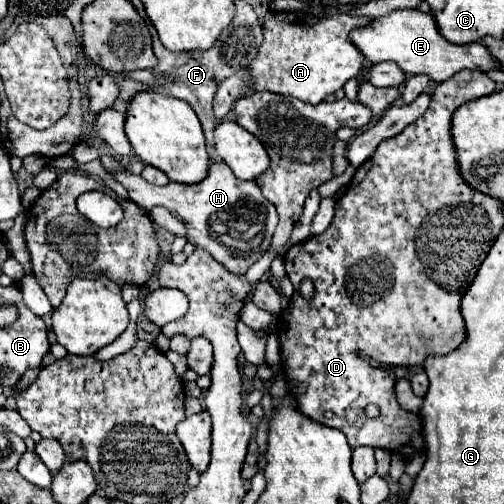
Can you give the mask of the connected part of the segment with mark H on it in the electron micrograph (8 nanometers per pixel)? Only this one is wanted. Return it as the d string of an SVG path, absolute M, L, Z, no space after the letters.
M224 161L212 163L206 179L194 185L170 181L168 185L158 187L146 183L140 175L130 175L126 171L118 171L114 177L128 189L128 197L146 211L150 211L154 205L162 205L184 221L188 231L186 239L196 249L208 251L230 273L244 275L246 269L266 253L272 241L272 233L278 223L276 209L262 195L256 181L238 181Z

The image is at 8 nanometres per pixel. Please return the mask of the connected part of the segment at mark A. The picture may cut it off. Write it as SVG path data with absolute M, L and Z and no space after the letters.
M266 13L264 43L258 49L256 59L250 63L256 91L266 89L312 105L322 103L326 95L336 93L348 79L362 71L364 55L352 43L350 33L368 25L372 25L372 17L356 17L348 13L328 19L310 13Z

